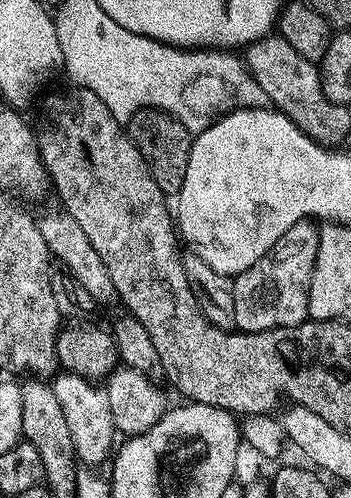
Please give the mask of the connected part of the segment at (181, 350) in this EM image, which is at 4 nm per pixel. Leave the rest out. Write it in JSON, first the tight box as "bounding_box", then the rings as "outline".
{"bounding_box":[36,85,296,417],"outline":[[[69,85],[66,91],[54,93],[49,112],[36,136],[41,160],[51,180],[51,187],[53,183],[61,198],[60,206],[64,214],[70,215],[80,225],[95,253],[103,257],[103,265],[107,265],[107,273],[117,290],[117,299],[125,302],[129,310],[126,312],[138,319],[143,329],[147,329],[151,345],[155,345],[155,353],[159,353],[161,371],[169,378],[170,385],[182,395],[182,400],[234,413],[246,411],[249,417],[269,415],[277,403],[277,390],[289,379],[289,363],[285,355],[295,354],[296,345],[285,339],[286,332],[281,329],[234,333],[232,330],[223,331],[207,321],[189,287],[175,215],[170,204],[169,207],[165,204],[167,196],[152,180],[139,148],[129,138],[126,128],[118,123],[111,109],[107,109],[107,105],[103,105],[91,89]]]}

